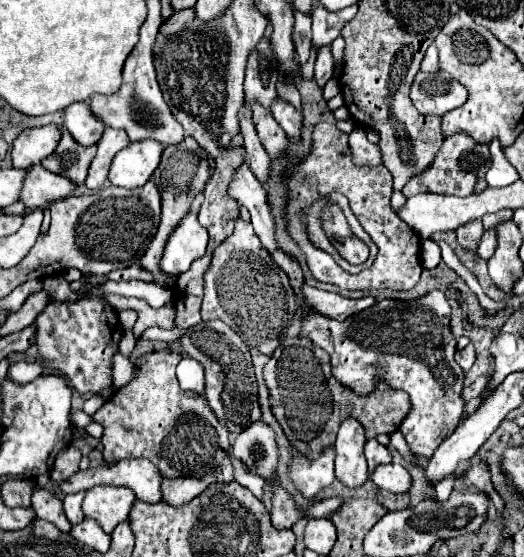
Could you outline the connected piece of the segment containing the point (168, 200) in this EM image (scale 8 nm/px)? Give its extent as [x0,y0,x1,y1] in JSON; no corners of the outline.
[142,136,210,286]

